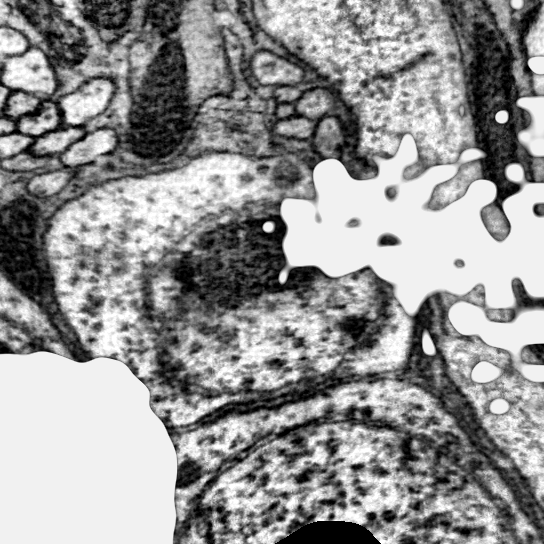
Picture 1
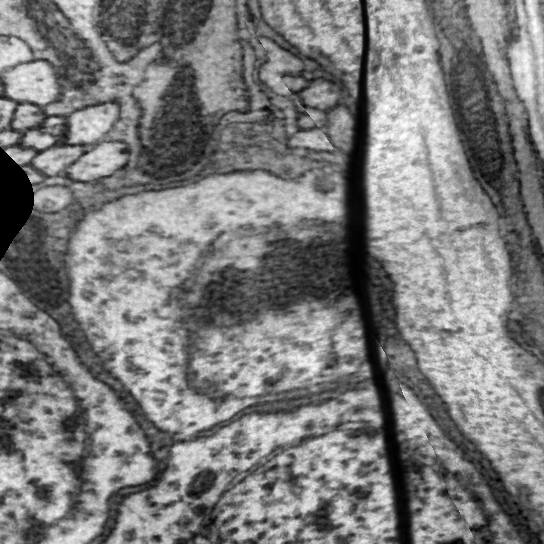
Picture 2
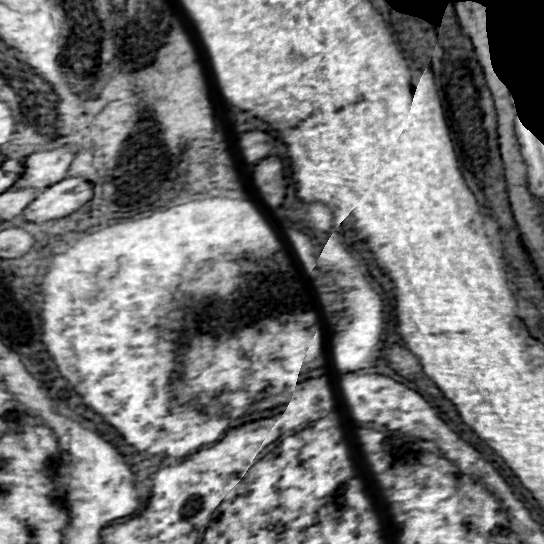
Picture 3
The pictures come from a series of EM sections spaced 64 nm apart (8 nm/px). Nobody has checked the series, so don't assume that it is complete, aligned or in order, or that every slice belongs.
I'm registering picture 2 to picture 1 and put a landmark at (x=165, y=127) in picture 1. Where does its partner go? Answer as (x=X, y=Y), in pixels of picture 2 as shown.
(x=182, y=137)

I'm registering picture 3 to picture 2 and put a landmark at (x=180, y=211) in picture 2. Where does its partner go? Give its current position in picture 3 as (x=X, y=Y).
(x=151, y=236)

